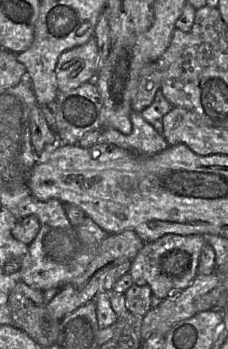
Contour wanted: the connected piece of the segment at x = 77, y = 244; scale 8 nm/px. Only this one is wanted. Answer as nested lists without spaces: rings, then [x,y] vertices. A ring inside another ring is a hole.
[[[30,193],[18,204],[17,218],[20,221],[29,215],[37,216],[40,222],[40,230],[28,246],[32,264],[24,272],[21,280],[28,286],[42,291],[62,288],[81,276],[94,259],[100,242],[108,235],[87,216],[80,226],[72,227],[64,205],[58,199],[40,201]]]

